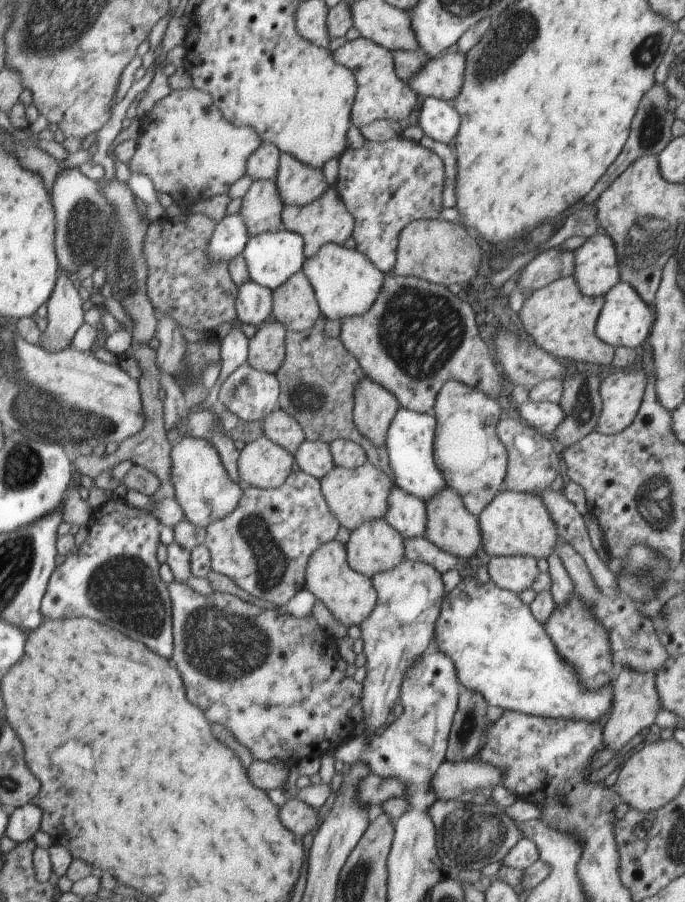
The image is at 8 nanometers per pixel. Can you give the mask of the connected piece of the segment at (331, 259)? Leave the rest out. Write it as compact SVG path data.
M327 244L314 257L309 257L303 272L316 289L320 309L326 319L356 317L373 306L384 280L384 274L357 248L351 249L340 244Z

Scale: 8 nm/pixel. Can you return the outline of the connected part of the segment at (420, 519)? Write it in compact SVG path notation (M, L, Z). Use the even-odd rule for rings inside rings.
M395 483L389 492L389 506L383 518L400 531L404 539L424 536L426 521L424 502L401 490Z

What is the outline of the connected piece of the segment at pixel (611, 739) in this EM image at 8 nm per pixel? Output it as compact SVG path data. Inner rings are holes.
M623 667L614 680L613 708L607 714L603 728L605 748L620 750L643 728L653 724L655 715L660 711L659 699L654 685L654 674L649 671L640 673L629 667Z

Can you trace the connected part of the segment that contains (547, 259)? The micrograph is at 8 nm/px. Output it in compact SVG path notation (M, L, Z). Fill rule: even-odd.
M559 247L545 248L523 268L516 282L517 288L524 290L540 289L550 282L572 275L574 252Z

